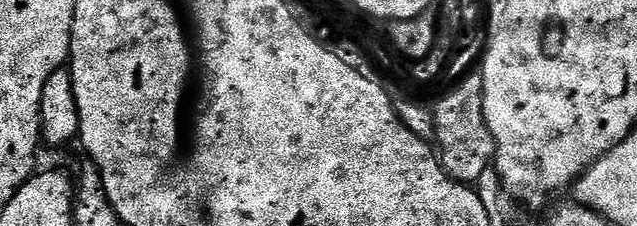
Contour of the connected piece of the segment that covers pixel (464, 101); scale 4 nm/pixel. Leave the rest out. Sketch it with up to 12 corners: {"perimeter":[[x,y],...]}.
{"perimeter":[[481,72],[432,112],[436,153],[454,181],[494,165]]}

